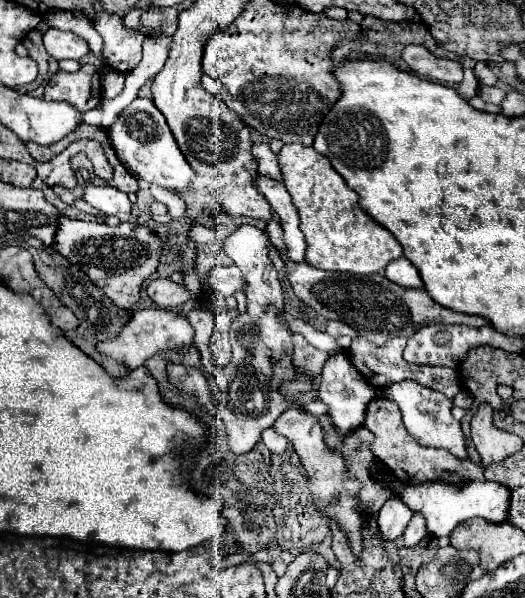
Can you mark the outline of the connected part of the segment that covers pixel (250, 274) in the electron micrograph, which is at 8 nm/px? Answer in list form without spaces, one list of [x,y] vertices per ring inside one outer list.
[[[240,226],[232,236],[226,238],[224,252],[234,260],[242,272],[242,278],[246,280],[244,294],[248,298],[248,310],[246,314],[240,314],[230,326],[232,362],[228,366],[216,366],[212,350],[200,348],[202,366],[218,380],[220,404],[216,404],[216,416],[226,424],[226,442],[234,454],[250,452],[260,440],[260,434],[274,424],[282,410],[288,408],[286,398],[278,392],[278,386],[282,378],[290,378],[294,374],[292,332],[278,316],[278,312],[284,310],[284,298],[272,260],[268,258],[268,246],[268,234],[254,226]]]

